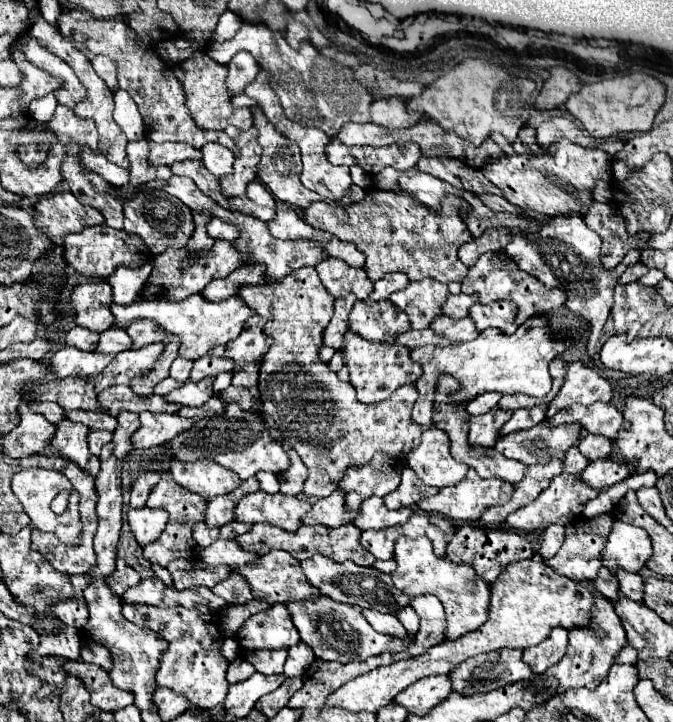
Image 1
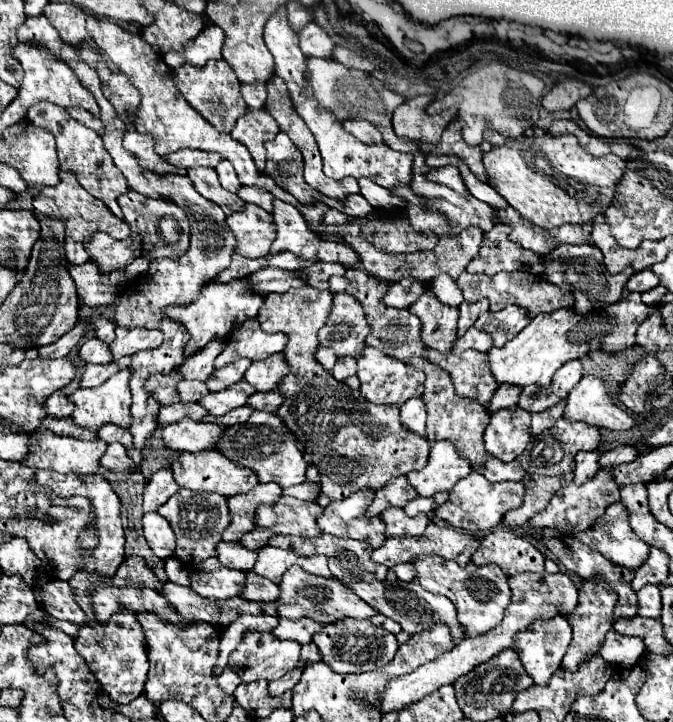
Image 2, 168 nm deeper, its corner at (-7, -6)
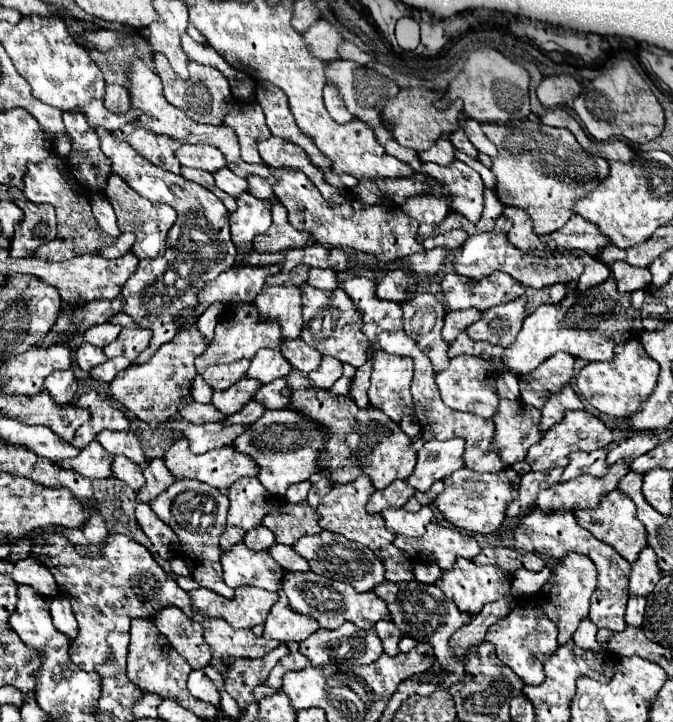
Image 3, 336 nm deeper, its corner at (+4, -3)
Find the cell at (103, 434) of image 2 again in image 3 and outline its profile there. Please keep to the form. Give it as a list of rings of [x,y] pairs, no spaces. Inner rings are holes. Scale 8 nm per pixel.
[[[101,430],[97,434],[97,442],[111,454],[127,456],[129,460],[143,466],[147,460],[143,456],[143,450],[139,446],[139,440],[131,432],[113,432],[113,430]]]

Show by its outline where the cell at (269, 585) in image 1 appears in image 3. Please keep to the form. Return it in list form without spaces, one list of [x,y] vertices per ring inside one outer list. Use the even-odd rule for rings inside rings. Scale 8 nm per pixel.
[[[285,572],[283,574],[283,592],[289,598],[289,606],[297,614],[311,616],[319,622],[321,628],[337,628],[345,620],[351,620],[363,630],[373,628],[381,618],[385,618],[387,606],[381,598],[377,598],[373,592],[363,592],[357,594],[349,584],[339,582],[339,580],[329,580],[325,576],[317,576],[315,572]]]

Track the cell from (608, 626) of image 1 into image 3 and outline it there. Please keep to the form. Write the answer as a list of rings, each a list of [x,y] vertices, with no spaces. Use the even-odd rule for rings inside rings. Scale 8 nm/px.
[[[569,552],[569,556],[565,556],[563,562],[557,562],[549,582],[539,592],[539,602],[545,610],[545,614],[559,628],[559,646],[563,646],[567,640],[571,640],[577,626],[581,624],[581,620],[585,620],[589,616],[591,596],[595,590],[597,590],[597,570],[595,570],[595,564],[587,556]]]

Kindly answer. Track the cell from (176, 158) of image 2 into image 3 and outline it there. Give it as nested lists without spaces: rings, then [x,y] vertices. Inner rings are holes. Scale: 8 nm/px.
[[[183,144],[177,152],[175,158],[181,162],[181,166],[189,168],[201,168],[207,172],[215,172],[217,168],[225,166],[223,154],[213,148],[213,146],[201,146],[201,144]]]

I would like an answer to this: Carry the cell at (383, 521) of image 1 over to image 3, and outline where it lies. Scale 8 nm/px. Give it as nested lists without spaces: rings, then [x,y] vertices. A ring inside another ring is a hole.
[[[429,506],[419,512],[407,512],[403,508],[387,508],[381,512],[385,520],[385,528],[395,536],[421,536],[425,526],[433,520],[433,510]]]

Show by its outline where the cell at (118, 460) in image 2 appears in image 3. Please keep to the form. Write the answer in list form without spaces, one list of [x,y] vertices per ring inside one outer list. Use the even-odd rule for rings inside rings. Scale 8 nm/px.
[[[113,456],[113,462],[111,462],[111,470],[113,470],[113,476],[117,476],[119,480],[123,480],[125,484],[129,484],[135,492],[141,488],[141,484],[145,482],[143,480],[143,474],[141,474],[141,466],[131,462],[129,458],[125,456]]]

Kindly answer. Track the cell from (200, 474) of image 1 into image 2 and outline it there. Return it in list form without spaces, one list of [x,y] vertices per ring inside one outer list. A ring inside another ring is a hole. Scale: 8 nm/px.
[[[218,449],[200,451],[200,453],[180,453],[180,457],[172,463],[172,471],[174,471],[174,479],[180,487],[186,487],[192,491],[214,491],[224,497],[232,497],[236,493],[246,493],[258,483],[258,477],[252,469],[248,469],[240,463],[232,463]]]

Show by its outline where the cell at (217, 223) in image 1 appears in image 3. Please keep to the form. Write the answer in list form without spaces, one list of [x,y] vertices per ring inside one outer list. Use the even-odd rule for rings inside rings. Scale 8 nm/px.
[[[243,192],[237,198],[237,210],[229,214],[231,240],[237,250],[251,250],[253,238],[265,234],[271,226],[271,202],[259,200],[249,192]]]

